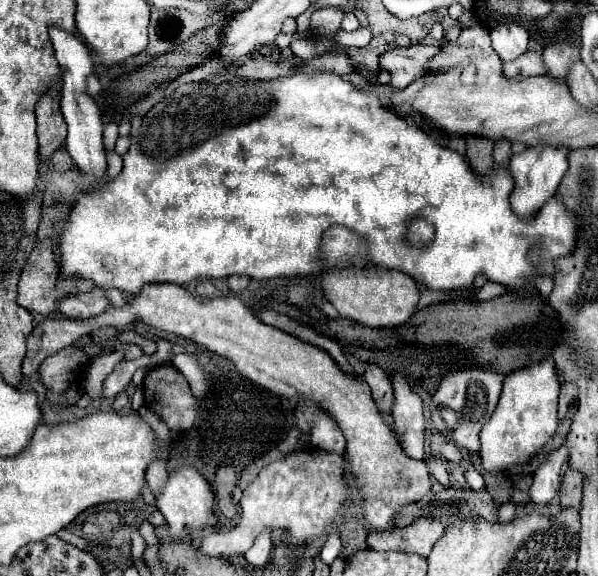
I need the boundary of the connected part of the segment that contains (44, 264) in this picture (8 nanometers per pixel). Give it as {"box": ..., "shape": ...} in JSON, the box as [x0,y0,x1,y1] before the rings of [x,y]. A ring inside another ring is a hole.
{"box":[17,241,95,315],"shape":[[[41,241],[33,247],[27,265],[21,271],[21,279],[19,279],[19,295],[17,295],[17,303],[21,307],[25,307],[31,313],[41,313],[41,315],[49,315],[55,311],[57,301],[65,295],[75,295],[75,293],[85,293],[91,291],[95,287],[93,281],[83,279],[83,277],[61,277],[61,265],[57,263],[55,255],[53,255],[53,247],[51,241]]]}

